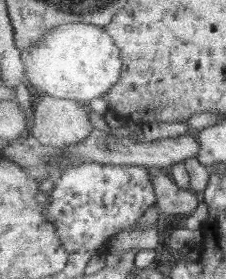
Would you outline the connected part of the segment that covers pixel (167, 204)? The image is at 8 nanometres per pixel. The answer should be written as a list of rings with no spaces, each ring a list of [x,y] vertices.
[[[162,169],[150,170],[150,173],[158,195],[157,208],[160,212],[189,215],[199,206],[195,192],[180,187]]]

